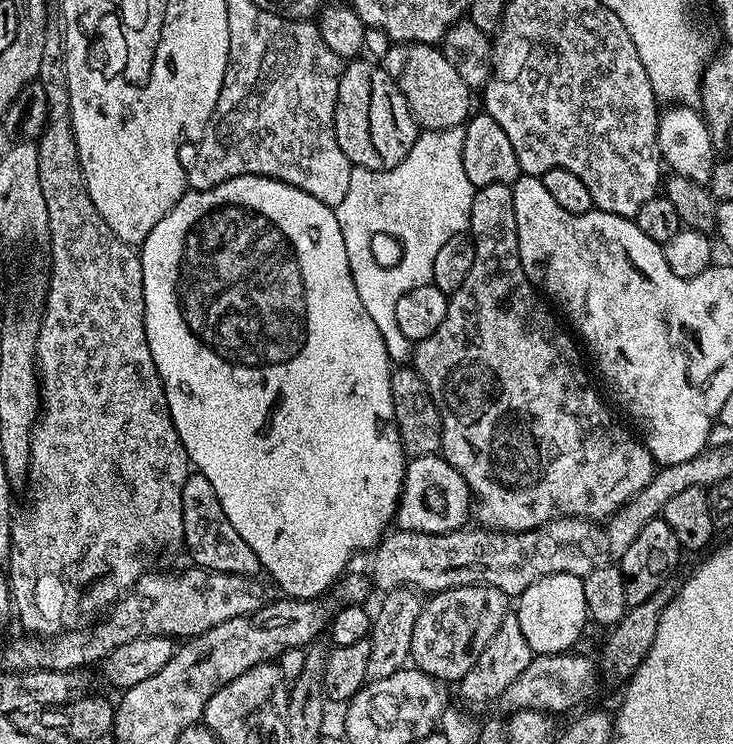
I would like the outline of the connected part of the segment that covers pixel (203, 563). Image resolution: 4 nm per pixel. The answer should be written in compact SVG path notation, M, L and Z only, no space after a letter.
M193 471L186 478L186 486L182 486L182 526L182 544L183 547L188 547L188 552L192 555L191 563L195 567L249 578L261 571L258 554L254 554L254 550L246 546L246 538L242 538L242 534L238 534L234 526L230 526L230 518L226 518L226 510L222 510L222 502L218 502L214 486L210 486L210 481L198 471Z

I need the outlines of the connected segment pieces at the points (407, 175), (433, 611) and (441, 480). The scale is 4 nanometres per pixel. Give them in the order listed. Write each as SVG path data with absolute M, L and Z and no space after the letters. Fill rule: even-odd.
M463 127L433 132L424 130L417 135L414 146L410 146L410 154L406 154L406 158L402 158L398 166L381 172L353 167L346 198L342 198L334 211L338 226L342 230L342 242L346 242L346 258L350 262L350 274L354 278L354 286L358 286L358 292L396 292L396 300L399 301L402 294L414 290L414 286L431 284L434 258L438 255L438 249L447 240L454 238L454 234L469 231L470 210L476 189L473 188L470 178L466 178L466 166L462 166L463 141ZM372 232L393 236L400 243L400 257L396 264L383 268L372 257Z
M471 584L429 595L424 600L424 608L418 614L418 622L414 622L411 663L437 682L445 682L444 680L460 682L478 662L479 655L482 654L482 650L486 650L490 638L498 634L498 626L502 626L502 618L509 615L510 598L505 592L494 586Z
M443 455L414 456L404 469L404 485L400 491L400 504L396 507L394 524L397 529L426 534L457 532L470 520L474 497L466 486L462 474L444 460ZM469 516L469 520L468 520Z

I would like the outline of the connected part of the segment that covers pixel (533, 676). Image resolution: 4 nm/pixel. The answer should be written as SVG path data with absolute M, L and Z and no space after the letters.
M571 651L559 652L558 654L550 654L542 656L533 655L531 662L526 666L526 670L506 687L505 692L498 699L498 707L504 711L504 714L511 714L520 708L526 710L538 710L539 712L550 712L553 714L561 714L560 712L568 712L571 708L579 709L583 700L588 700L596 692L596 668L598 672L598 664L595 659L592 660L588 656L572 656Z

